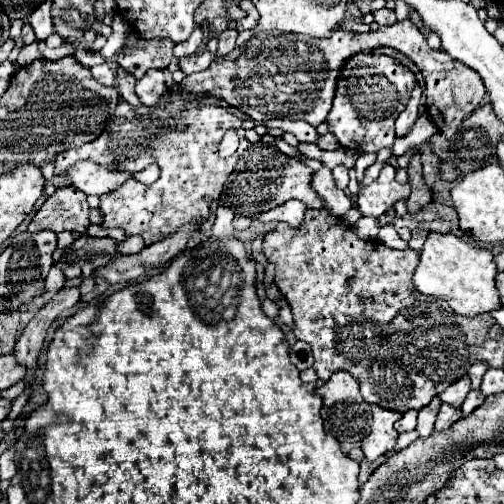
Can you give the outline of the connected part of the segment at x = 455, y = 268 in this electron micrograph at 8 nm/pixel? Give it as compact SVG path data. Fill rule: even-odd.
M430 233L414 273L414 283L420 293L434 295L438 299L448 301L454 313L462 317L476 317L502 307L496 285L494 285L496 273L498 269L496 269L492 251L474 247L472 243L466 243L464 239L452 233L448 235Z

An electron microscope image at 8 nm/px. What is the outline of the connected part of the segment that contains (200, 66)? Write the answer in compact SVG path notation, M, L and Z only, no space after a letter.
M204 51L202 55L182 57L182 59L180 59L180 69L184 71L184 75L192 75L192 73L196 73L196 71L208 69L212 61L214 61L214 53L212 53L212 51Z

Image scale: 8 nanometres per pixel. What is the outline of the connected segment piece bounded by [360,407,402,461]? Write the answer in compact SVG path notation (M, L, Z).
M372 407L372 413L374 413L372 431L370 431L368 437L362 439L362 445L360 445L362 451L364 451L364 457L368 461L374 461L380 455L386 455L386 453L394 451L396 439L398 439L394 423L402 417L400 413L386 411L382 407Z

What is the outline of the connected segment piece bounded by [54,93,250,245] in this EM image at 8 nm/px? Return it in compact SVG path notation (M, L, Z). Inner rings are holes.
M172 93L170 97L170 105L126 105L126 111L116 109L114 119L110 119L106 131L94 143L66 149L54 161L56 175L64 175L68 167L80 159L92 159L106 167L126 167L132 175L142 171L148 163L156 163L162 169L162 175L156 183L144 185L130 177L118 191L100 197L100 211L104 213L102 227L120 227L128 237L140 235L144 237L146 245L170 237L188 221L208 217L212 201L220 197L228 175L234 171L238 159L250 145L244 137L242 119L228 109L202 105L198 101L186 103L180 93ZM228 129L234 129L240 135L240 147L232 157L222 159L218 155L218 145Z

